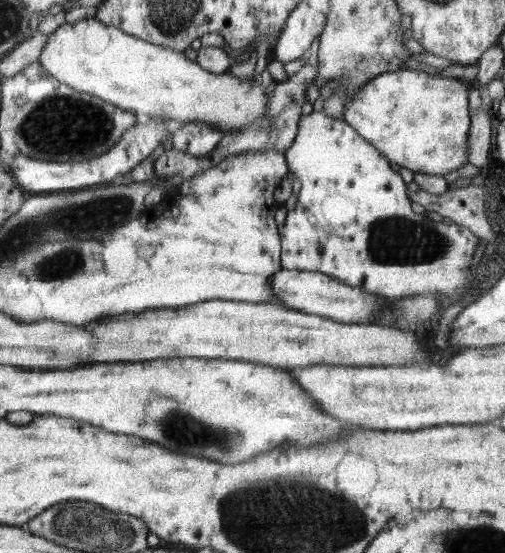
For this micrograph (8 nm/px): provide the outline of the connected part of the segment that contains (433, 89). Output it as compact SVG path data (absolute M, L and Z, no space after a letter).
M400 69L395 72L389 72L371 79L365 84L353 97L347 100L344 104L343 120L353 127L353 130L365 141L368 141L383 157L386 157L391 163L397 163L400 167L416 171L417 173L426 173L427 175L443 176L446 173L459 169L462 165L468 163L468 139L469 127L471 125L471 115L469 115L469 84L459 78L439 77L437 75L414 71L410 69Z

